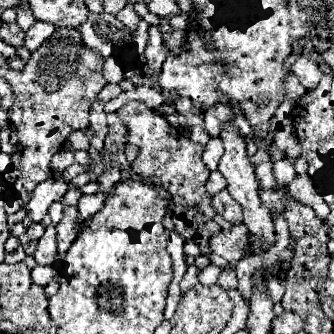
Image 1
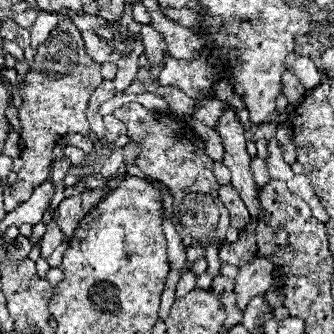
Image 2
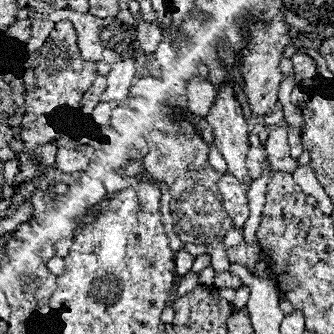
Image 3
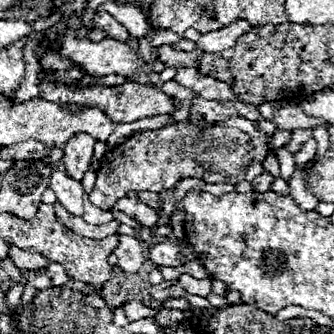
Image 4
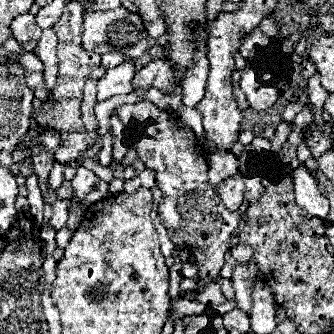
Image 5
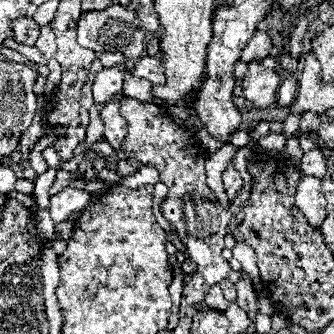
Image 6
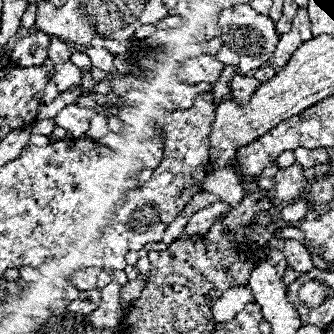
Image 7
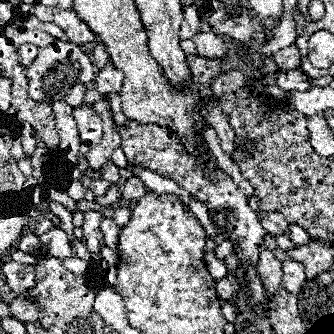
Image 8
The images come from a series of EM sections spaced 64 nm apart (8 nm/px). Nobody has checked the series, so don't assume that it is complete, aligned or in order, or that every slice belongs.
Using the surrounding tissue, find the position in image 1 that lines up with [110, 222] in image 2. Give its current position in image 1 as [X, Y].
[113, 225]

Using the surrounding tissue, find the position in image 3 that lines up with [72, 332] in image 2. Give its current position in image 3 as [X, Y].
[75, 329]

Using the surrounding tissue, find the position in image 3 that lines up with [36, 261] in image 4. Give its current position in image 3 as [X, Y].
[39, 68]

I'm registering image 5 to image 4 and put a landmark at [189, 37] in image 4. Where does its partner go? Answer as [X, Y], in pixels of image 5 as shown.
[300, 158]

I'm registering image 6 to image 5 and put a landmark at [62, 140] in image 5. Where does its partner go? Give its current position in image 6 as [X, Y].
[61, 137]

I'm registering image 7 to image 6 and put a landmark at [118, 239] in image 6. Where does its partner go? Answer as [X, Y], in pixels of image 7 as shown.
[71, 182]

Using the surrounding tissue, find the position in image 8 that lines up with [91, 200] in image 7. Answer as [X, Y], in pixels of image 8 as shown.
[176, 245]

